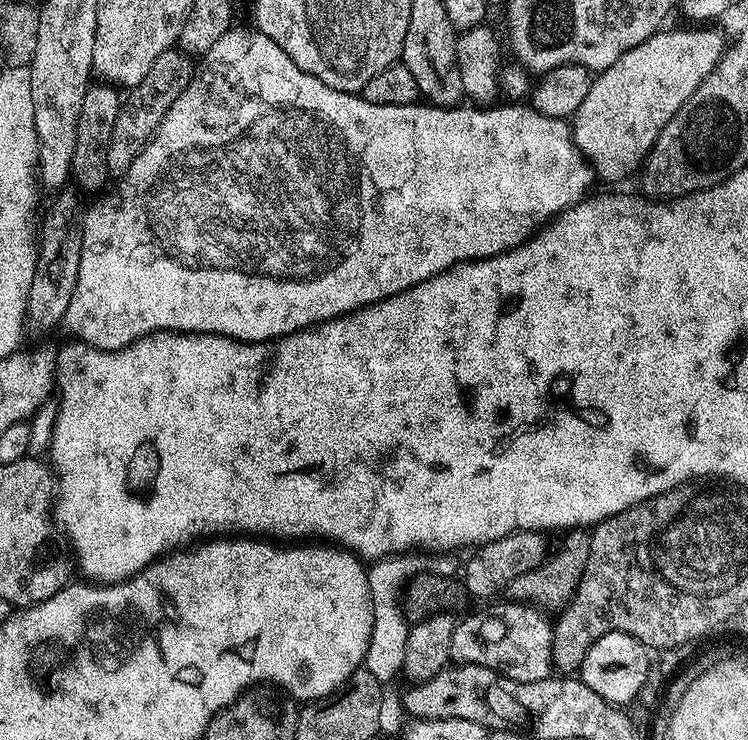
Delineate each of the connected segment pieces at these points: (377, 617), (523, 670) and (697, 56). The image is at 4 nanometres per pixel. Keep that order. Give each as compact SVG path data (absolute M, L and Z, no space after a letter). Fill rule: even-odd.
M401 554L375 561L367 569L370 598L374 608L374 630L370 642L367 644L368 649L362 667L370 674L374 674L374 678L378 678L380 684L391 685L391 680L395 676L399 677L404 670L406 638L410 621L404 617L402 597L408 583L421 574L455 577L462 568L461 561L459 559L456 561L456 558L452 554Z
M511 602L500 612L480 612L457 623L450 642L456 664L477 664L493 668L500 675L518 682L542 682L553 675L552 629L549 617L540 609Z
M690 28L668 31L658 31L646 38L646 42L634 46L634 50L626 50L626 54L618 58L618 62L599 73L590 86L590 94L586 94L582 106L578 106L576 115L571 117L572 140L576 149L588 161L595 179L597 176L608 184L616 184L619 180L626 179L639 164L641 167L647 161L658 134L662 134L666 122L670 122L670 118L678 114L682 102L686 102L686 98L690 98L690 94L694 94L698 86L702 86L702 82L724 55L725 40L712 32Z

